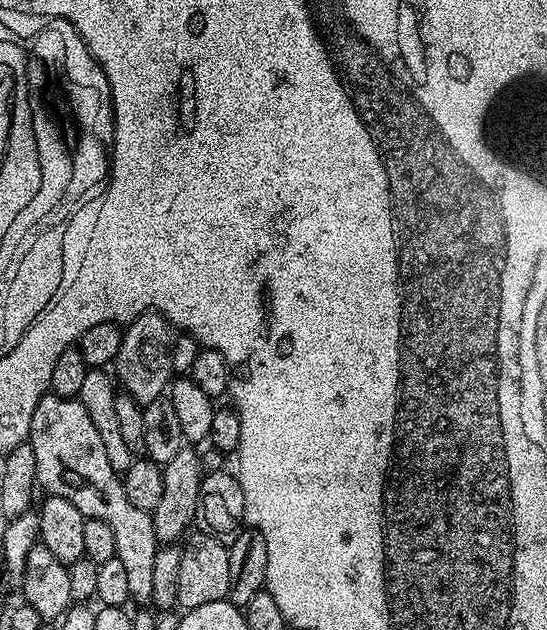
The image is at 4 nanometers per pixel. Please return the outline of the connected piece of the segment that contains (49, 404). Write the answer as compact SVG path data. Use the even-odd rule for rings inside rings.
M50 392L33 408L29 441L33 456L37 456L37 482L47 489L48 495L56 494L69 504L77 504L84 518L105 520L113 528L117 540L115 557L125 564L125 577L129 583L132 599L139 604L151 602L153 596L153 556L157 556L161 543L153 532L150 513L137 504L129 504L125 496L123 479L109 464L105 456L105 443L93 425L89 412L78 398L62 398Z

